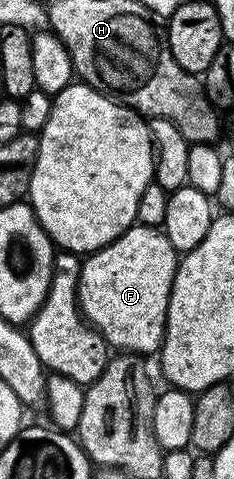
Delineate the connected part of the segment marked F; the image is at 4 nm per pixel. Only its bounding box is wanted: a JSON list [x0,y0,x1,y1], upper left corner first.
[77,225,179,357]

